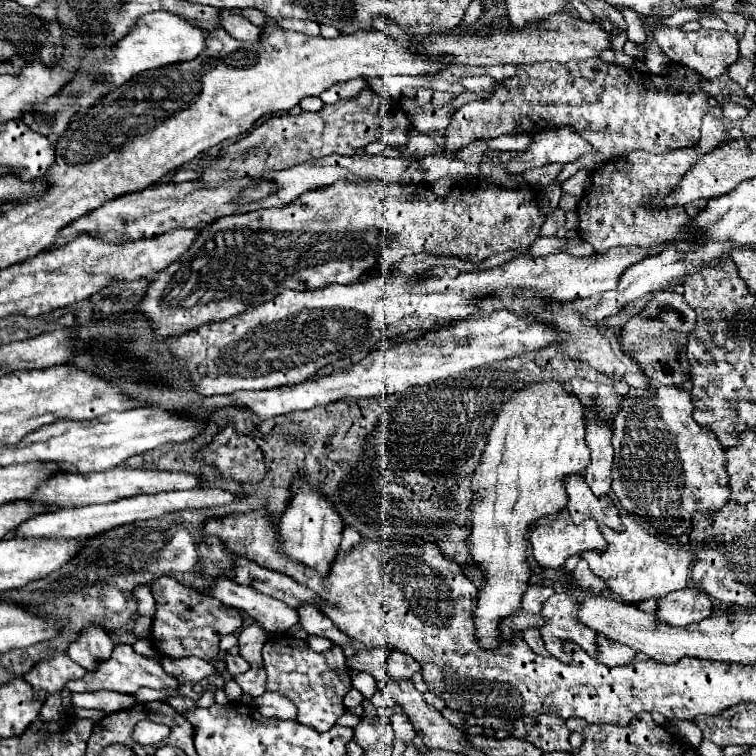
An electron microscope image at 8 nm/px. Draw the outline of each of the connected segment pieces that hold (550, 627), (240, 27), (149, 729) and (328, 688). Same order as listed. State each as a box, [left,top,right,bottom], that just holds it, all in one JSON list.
[[540,593,596,661],[220,9,262,43],[132,721,170,745],[262,635,352,733]]

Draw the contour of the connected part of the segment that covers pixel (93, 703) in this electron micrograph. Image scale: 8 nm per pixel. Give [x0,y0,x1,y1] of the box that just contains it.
[72,691,136,713]

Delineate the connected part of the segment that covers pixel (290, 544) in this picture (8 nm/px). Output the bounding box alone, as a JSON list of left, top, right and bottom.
[280,477,344,575]

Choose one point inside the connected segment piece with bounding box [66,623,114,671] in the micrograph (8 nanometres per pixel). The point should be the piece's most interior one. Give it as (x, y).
(92, 643)

